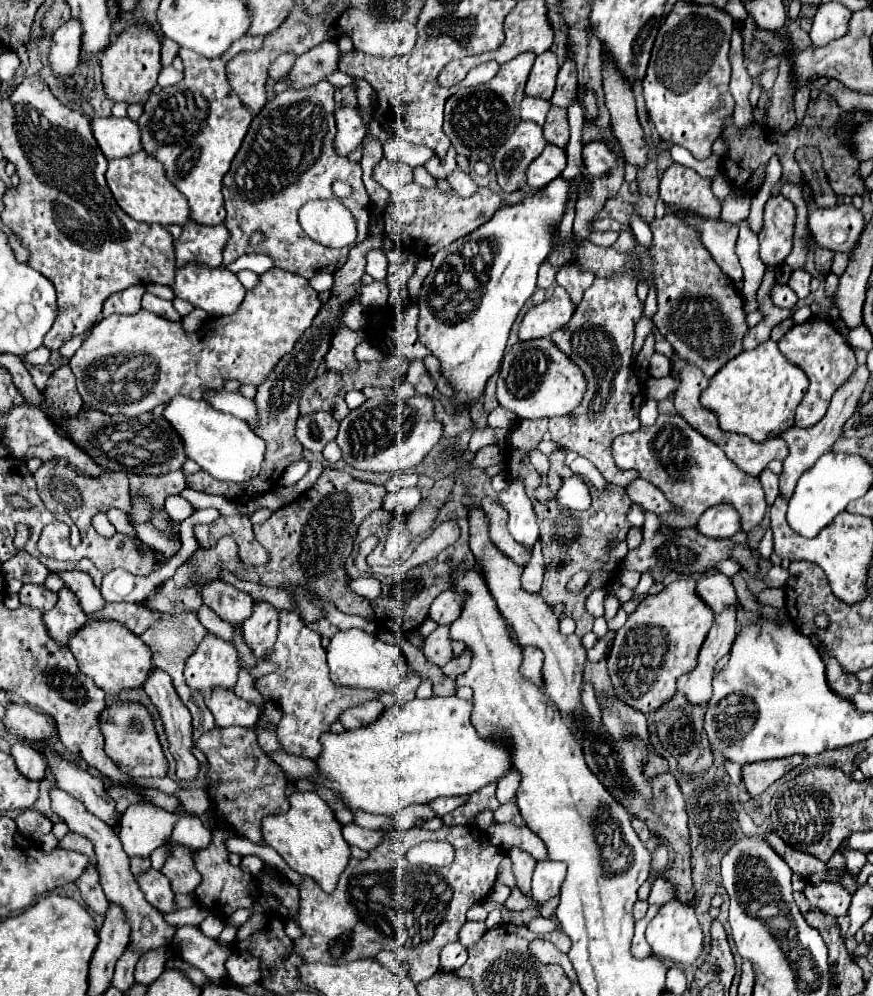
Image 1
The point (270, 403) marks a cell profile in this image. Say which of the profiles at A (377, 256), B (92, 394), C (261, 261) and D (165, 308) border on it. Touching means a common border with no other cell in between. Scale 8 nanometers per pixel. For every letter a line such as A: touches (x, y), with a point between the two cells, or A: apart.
A: touches (365, 258)
B: touches (291, 348)
C: apart
D: apart

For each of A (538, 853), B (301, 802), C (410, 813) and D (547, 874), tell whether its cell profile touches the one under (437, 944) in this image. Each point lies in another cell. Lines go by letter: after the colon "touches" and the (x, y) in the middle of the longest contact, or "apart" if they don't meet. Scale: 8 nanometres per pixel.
A: touches (492, 843)
B: touches (337, 882)
C: touches (404, 829)
D: apart

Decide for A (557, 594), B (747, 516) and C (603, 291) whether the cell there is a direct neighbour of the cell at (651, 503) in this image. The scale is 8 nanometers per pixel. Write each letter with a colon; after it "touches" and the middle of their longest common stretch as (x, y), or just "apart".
A: touches (628, 496)
B: touches (661, 491)
C: touches (631, 482)

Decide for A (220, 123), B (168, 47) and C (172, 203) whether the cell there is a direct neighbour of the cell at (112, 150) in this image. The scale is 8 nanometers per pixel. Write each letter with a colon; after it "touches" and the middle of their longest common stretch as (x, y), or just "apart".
A: touches (140, 135)
B: apart
C: touches (125, 156)

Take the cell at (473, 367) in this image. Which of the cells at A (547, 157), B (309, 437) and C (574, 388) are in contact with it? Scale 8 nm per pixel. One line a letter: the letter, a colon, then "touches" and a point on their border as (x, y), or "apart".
A: touches (551, 180)
B: apart
C: touches (500, 363)

